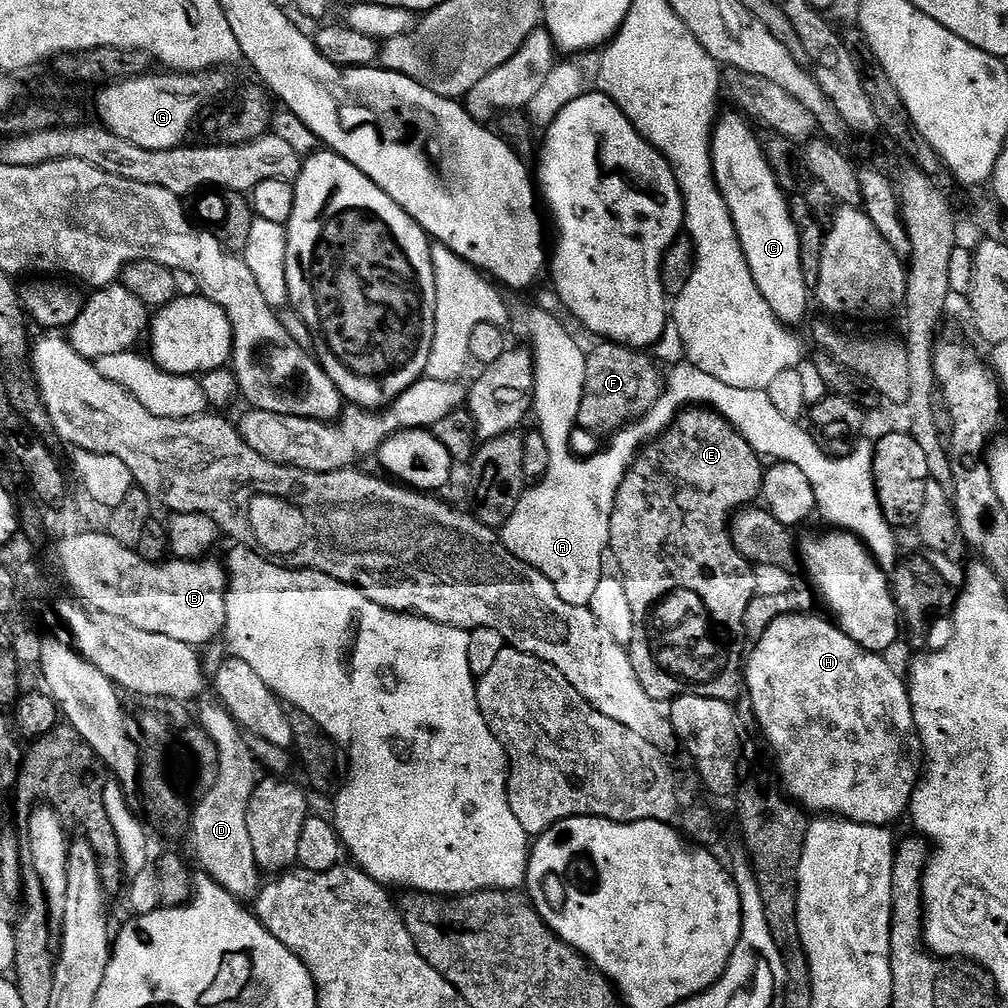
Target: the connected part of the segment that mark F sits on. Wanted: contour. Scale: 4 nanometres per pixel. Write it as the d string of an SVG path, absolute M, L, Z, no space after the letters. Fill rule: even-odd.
M611 342L597 344L600 345L588 352L586 386L576 423L588 432L615 434L621 428L641 420L650 406L658 402L662 391L662 372L660 376L647 351L626 348L623 344Z

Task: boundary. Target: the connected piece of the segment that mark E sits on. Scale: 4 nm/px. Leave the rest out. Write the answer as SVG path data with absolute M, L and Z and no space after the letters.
M693 406L691 408L684 409L674 418L674 422L668 427L662 435L657 436L655 440L650 444L645 444L640 449L634 463L628 467L628 472L622 478L622 486L618 486L618 494L614 498L614 514L610 518L610 552L611 555L616 555L616 564L620 567L619 575L622 577L623 584L625 586L626 595L628 601L630 601L631 613L634 616L634 638L630 638L630 642L626 645L628 650L628 657L630 662L634 666L634 674L638 674L638 682L642 682L642 690L646 690L646 694L650 694L650 698L659 700L661 702L671 702L677 700L679 696L701 696L702 698L718 698L719 700L727 700L729 702L736 702L736 699L740 696L740 688L742 692L742 685L746 680L746 648L740 645L740 636L744 632L744 615L746 614L746 606L750 606L750 602L756 595L758 595L758 589L756 587L756 574L757 569L753 565L749 564L746 558L742 558L742 554L738 554L738 550L734 546L732 541L732 534L730 531L730 521L733 516L742 508L755 505L757 501L761 499L764 490L764 474L766 471L766 464L762 457L752 449L750 442L746 442L744 438L739 436L732 424L723 420L717 412L713 412L703 406Z

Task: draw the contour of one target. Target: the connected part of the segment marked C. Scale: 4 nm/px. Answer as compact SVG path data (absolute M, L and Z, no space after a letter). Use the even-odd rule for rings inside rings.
M721 115L712 129L714 178L736 220L738 238L744 244L746 262L752 267L762 298L768 300L770 310L783 324L796 326L800 316L808 312L808 300L810 304L810 286L800 270L800 235L786 211L786 194L777 185L775 174L768 170L759 139L753 136L752 140L753 125L743 115L735 115Z

